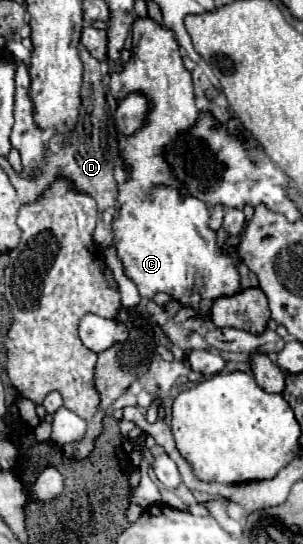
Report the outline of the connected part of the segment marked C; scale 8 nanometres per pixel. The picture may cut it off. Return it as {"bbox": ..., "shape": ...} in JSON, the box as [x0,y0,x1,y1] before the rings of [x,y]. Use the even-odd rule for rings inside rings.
{"bbox":[106,18,242,320],"shape":[[[136,18],[132,26],[132,58],[122,66],[120,72],[110,74],[106,102],[110,110],[116,110],[118,102],[124,100],[132,92],[140,92],[150,100],[150,112],[144,120],[144,126],[136,130],[132,136],[124,136],[120,132],[114,134],[120,156],[128,170],[128,180],[118,184],[118,216],[112,220],[112,236],[116,240],[116,252],[124,266],[124,274],[138,286],[142,298],[152,298],[156,292],[166,292],[170,298],[178,300],[182,306],[190,306],[198,312],[196,318],[210,320],[210,310],[214,300],[222,296],[234,296],[242,290],[240,274],[236,258],[222,250],[216,242],[216,232],[208,226],[210,210],[208,206],[190,196],[184,184],[172,174],[172,166],[166,162],[164,152],[174,144],[178,134],[190,130],[200,118],[200,110],[194,104],[194,88],[190,72],[184,68],[178,42],[172,36],[172,30],[154,24],[150,18]]]}

